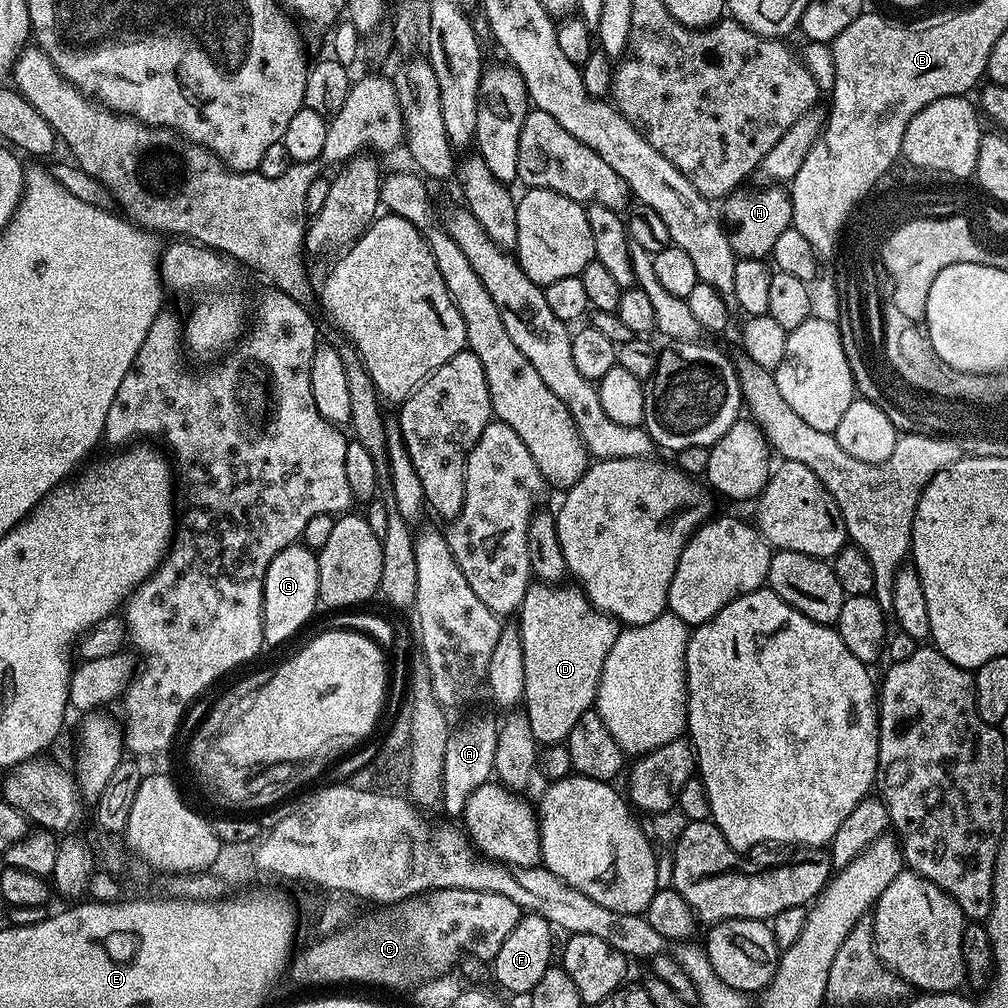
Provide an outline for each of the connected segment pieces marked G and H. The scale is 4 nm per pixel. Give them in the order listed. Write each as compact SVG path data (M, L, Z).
M303 542L286 546L274 554L274 562L264 575L264 643L280 644L288 640L308 619L312 611L318 608L320 591L318 590L317 553Z
M740 186L723 197L722 224L737 257L759 260L771 253L774 242L778 242L778 234L792 224L792 198L785 189L783 192L780 188L746 187Z

